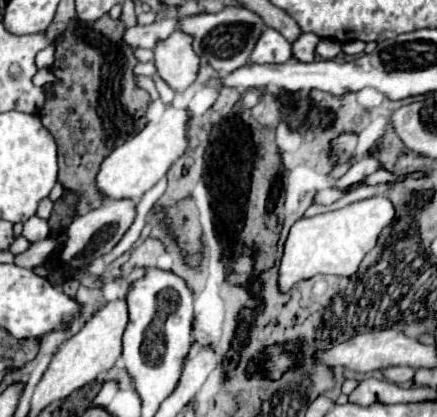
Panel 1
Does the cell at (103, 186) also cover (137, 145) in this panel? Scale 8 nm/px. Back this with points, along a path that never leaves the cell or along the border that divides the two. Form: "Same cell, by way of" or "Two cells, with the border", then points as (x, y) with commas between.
Same cell, by way of (124, 166)

